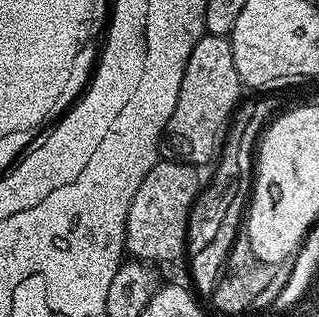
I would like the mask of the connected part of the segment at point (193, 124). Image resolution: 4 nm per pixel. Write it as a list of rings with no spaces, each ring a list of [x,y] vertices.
[[[202,35],[195,49],[191,49],[191,57],[187,57],[179,101],[175,101],[175,113],[171,113],[171,121],[165,126],[163,143],[169,146],[168,154],[190,165],[212,164],[220,156],[229,120],[242,102],[241,91],[243,84],[235,69],[232,42],[223,35]]]

